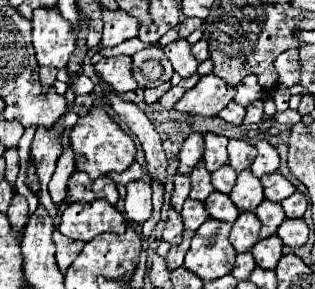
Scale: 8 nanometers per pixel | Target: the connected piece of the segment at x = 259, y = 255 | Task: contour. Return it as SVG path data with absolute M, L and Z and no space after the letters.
M277 235L261 239L251 249L251 255L253 255L257 267L261 267L261 269L275 269L275 265L279 263L279 259L283 255L283 241Z

